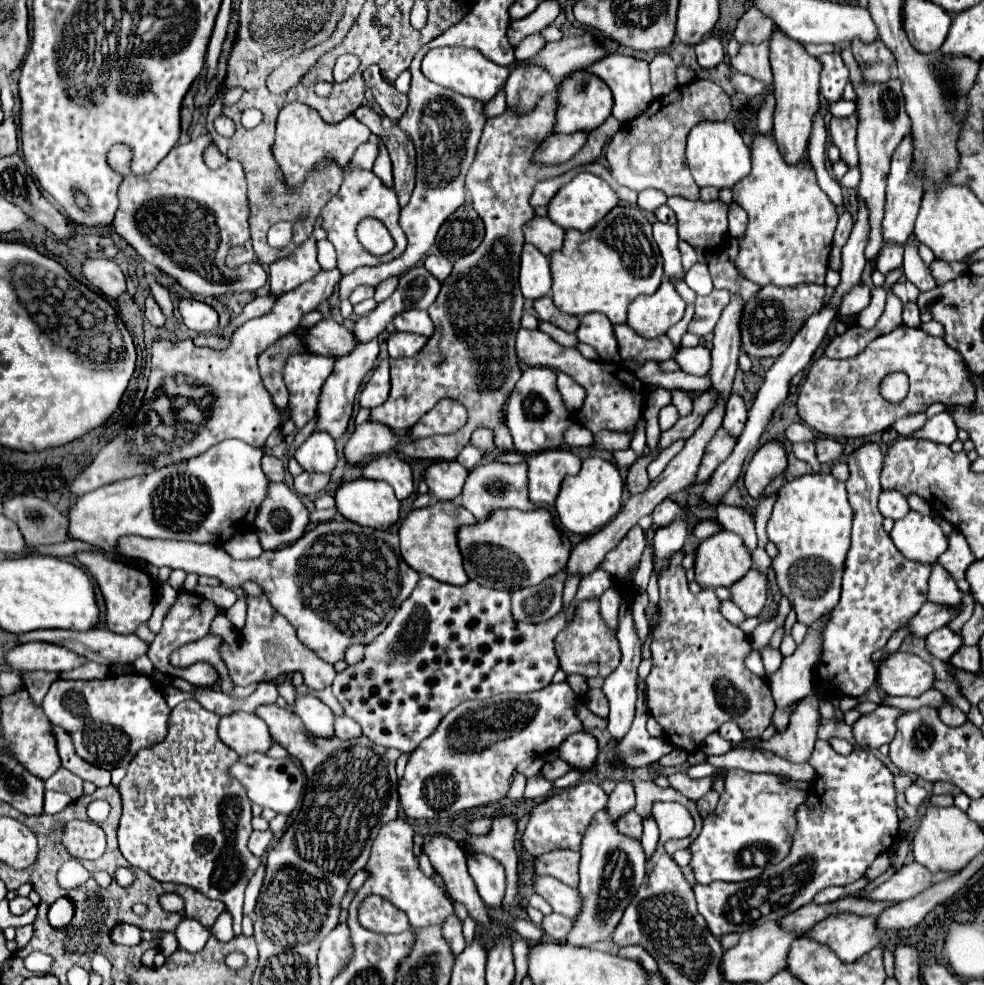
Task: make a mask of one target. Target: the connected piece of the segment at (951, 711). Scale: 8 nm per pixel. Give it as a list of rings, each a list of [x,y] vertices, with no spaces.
[[[944,704],[938,712],[940,712],[940,720],[944,724],[948,724],[948,726],[960,726],[960,724],[964,724],[968,720],[966,714],[960,708],[952,706],[952,704]]]

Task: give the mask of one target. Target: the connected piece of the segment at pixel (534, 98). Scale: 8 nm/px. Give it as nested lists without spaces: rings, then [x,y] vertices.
[[[532,64],[526,68],[526,66],[520,66],[516,68],[506,86],[504,86],[504,92],[506,92],[506,106],[518,114],[518,116],[524,116],[526,112],[532,112],[532,108],[536,106],[536,102],[552,92],[556,88],[556,82],[552,80],[552,76],[548,72],[544,72],[542,68],[534,68]]]

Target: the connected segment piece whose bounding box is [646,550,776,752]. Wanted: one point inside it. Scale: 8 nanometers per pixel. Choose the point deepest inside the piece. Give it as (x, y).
(698, 681)

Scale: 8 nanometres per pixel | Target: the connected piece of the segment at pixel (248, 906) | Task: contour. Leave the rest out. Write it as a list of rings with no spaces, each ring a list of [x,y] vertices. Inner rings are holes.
[[[260,864],[260,868],[256,870],[254,878],[250,878],[250,884],[246,886],[246,900],[244,900],[244,914],[252,914],[254,906],[256,906],[256,898],[262,886],[262,878],[264,878],[264,864]]]

